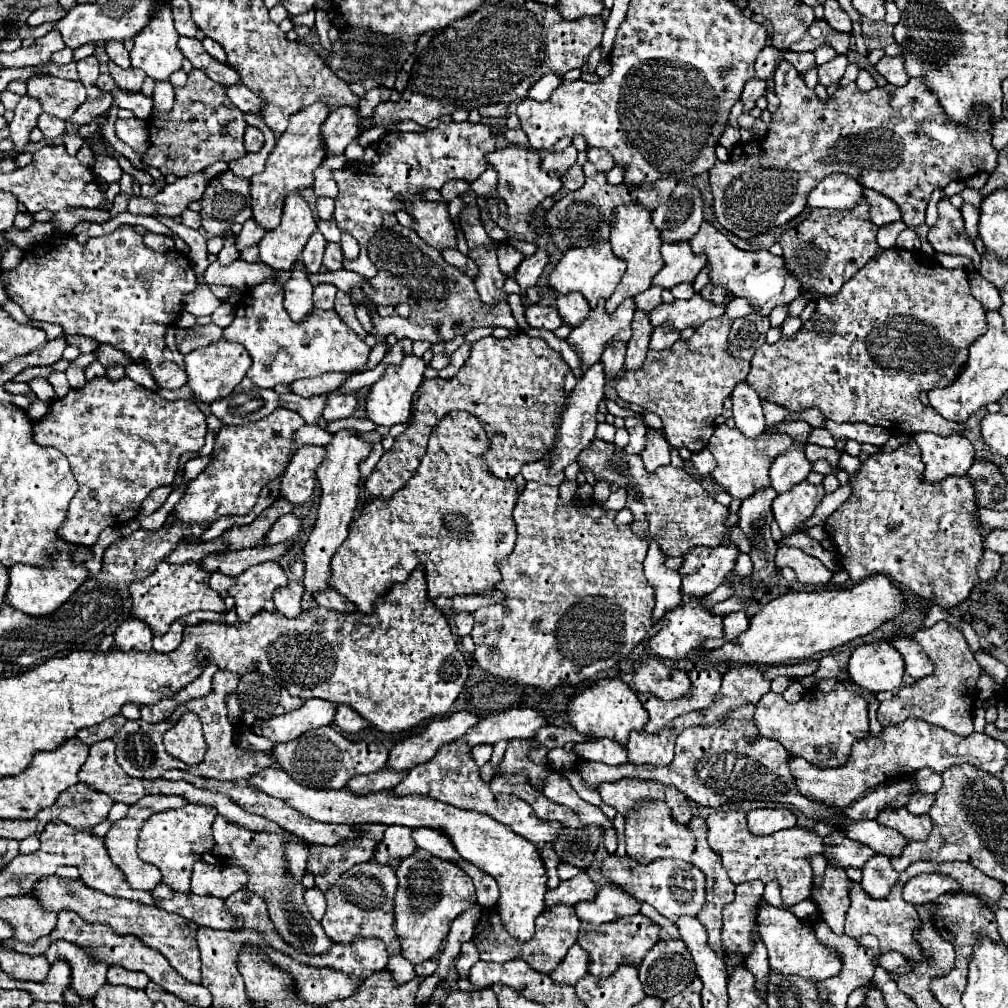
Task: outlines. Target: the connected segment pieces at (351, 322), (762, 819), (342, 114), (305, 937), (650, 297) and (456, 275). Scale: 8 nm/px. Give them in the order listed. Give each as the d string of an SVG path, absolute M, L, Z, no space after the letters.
M337 291L337 297L335 297L335 311L337 311L337 315L343 319L343 323L345 323L347 327L351 327L361 339L367 337L365 329L361 327L361 323L359 323L357 317L355 317L355 311L353 311L353 305L351 305L351 299L349 299L347 293Z
M753 809L747 813L749 831L753 835L771 835L795 825L795 815L789 809Z
M355 107L335 109L323 123L327 153L343 153L345 147L359 135L359 115Z
M217 815L213 821L213 837L219 849L219 863L221 865L235 863L245 867L245 871L249 873L249 883L245 885L245 889L265 899L277 933L289 945L309 955L319 955L331 947L331 939L325 935L321 923L315 921L305 907L299 909L299 897L303 897L305 887L299 881L291 881L287 873L287 857L285 857L287 845L283 845L283 837L275 837L275 833L253 833L235 823L229 823L221 815Z
M653 285L653 287L649 287L647 291L635 295L635 305L637 305L637 309L643 309L645 313L651 313L657 305L661 305L661 291L663 291L661 287Z
M383 225L383 229L371 239L369 257L377 267L377 275L363 283L365 295L375 305L409 303L409 321L415 325L433 325L443 341L463 335L473 327L504 326L515 335L519 333L509 303L501 301L495 307L485 305L479 299L473 279L449 265L437 249L427 247L411 227Z

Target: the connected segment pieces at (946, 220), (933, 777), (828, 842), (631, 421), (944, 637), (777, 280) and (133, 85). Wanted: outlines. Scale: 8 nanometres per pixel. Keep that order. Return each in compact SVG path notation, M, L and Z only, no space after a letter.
M947 197L939 201L939 219L929 229L927 241L937 253L947 255L965 255L971 257L975 267L979 267L979 253L975 251L973 241L965 233L965 223L961 217L961 211L951 205Z
M919 769L917 771L917 791L925 793L937 793L943 785L943 779L933 769Z
M833 831L831 835L827 835L823 839L823 845L825 845L825 855L833 857L829 859L829 863L835 867L843 867L843 869L845 867L861 869L863 863L875 855L871 847L849 839L843 831Z
M627 417L625 419L625 429L629 431L629 445L625 447L625 452L629 454L641 454L643 447L645 447L645 433L647 427L641 419L637 417Z
M939 621L929 629L919 629L913 639L925 649L929 657L935 657L935 673L931 677L923 677L913 685L901 687L893 699L883 701L879 705L877 717L883 727L901 723L909 717L925 719L931 725L939 725L957 735L971 735L973 733L973 705L975 705L975 683L981 675L979 663L975 661L963 633L959 627L949 625L947 621Z
M703 221L699 233L689 243L695 249L695 253L707 253L711 281L715 285L725 285L725 289L735 297L747 299L753 305L755 313L769 315L777 305L789 305L795 297L799 297L799 279L791 277L783 257L777 257L769 251L741 251L707 221Z
M111 75L119 87L127 87L127 91L139 91L141 89L141 75Z

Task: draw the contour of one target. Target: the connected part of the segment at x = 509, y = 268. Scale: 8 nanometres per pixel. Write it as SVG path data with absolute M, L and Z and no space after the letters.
M509 243L499 245L499 267L501 267L503 275L511 277L517 271L517 267L521 265L521 261L523 261L523 255L515 247L511 247Z

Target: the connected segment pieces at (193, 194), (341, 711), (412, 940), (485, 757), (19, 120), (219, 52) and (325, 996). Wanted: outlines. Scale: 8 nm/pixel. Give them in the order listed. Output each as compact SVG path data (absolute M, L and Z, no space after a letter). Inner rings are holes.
M189 173L183 179L177 179L173 185L165 185L165 189L155 199L131 197L127 211L133 215L167 215L179 217L191 201L199 201L205 193L209 177L199 173Z
M339 705L335 713L335 725L345 733L357 733L367 727L367 721L363 721L363 717L359 717L351 707Z
M415 849L397 869L399 889L395 893L395 933L401 939L401 955L413 965L437 955L441 941L447 937L453 919L477 903L471 877L455 863Z
M477 745L477 747L473 747L471 751L473 751L473 759L479 761L479 767L483 767L483 765L491 759L493 745Z
M21 97L21 101L15 107L15 117L9 123L11 129L11 139L17 149L25 147L29 143L31 129L37 125L37 119L41 115L41 105L39 101L31 97Z
M203 39L203 47L205 47L205 51L207 51L211 57L215 57L219 63L225 63L223 47L221 47L217 41L213 41L213 39Z
M269 945L261 947L277 967L295 977L295 989L299 991L299 997L307 1003L325 1005L335 999L345 999L351 997L351 993L359 989L359 985L363 985L363 981L351 981L351 977L343 977L343 973L335 973L333 969L303 965L287 957L285 953L271 949Z

